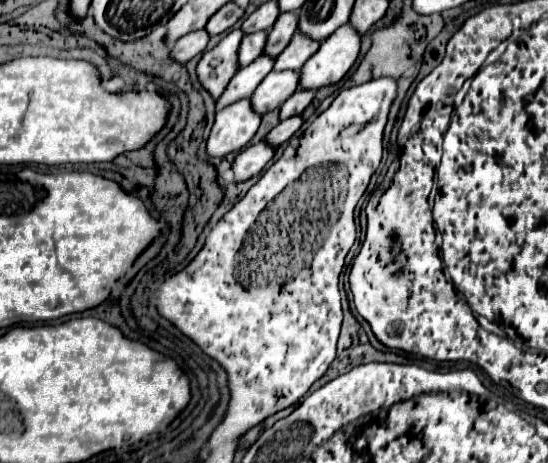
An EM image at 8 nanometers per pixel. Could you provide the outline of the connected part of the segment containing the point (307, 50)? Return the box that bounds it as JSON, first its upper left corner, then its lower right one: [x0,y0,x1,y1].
[273,32,319,72]

